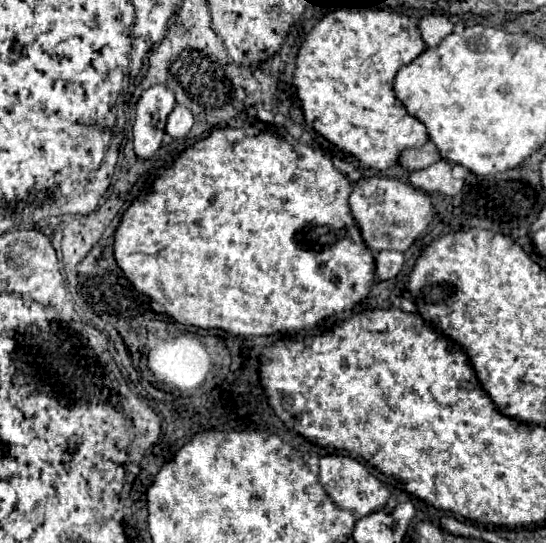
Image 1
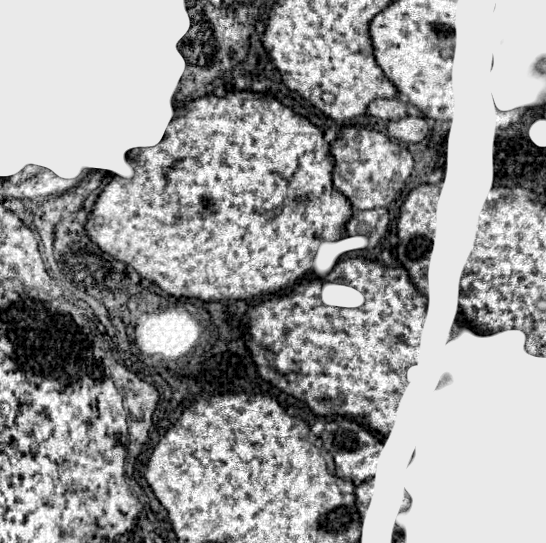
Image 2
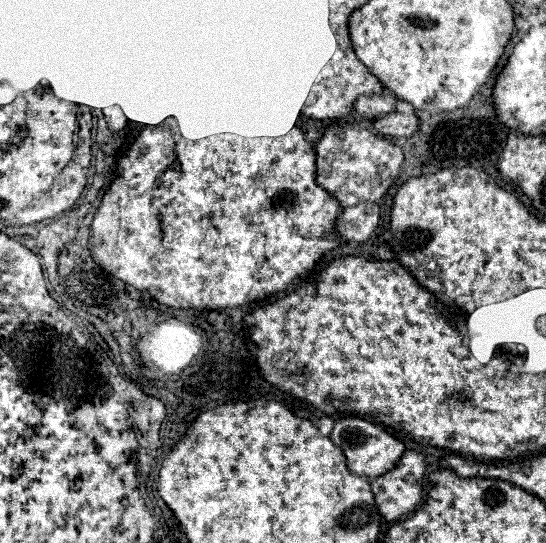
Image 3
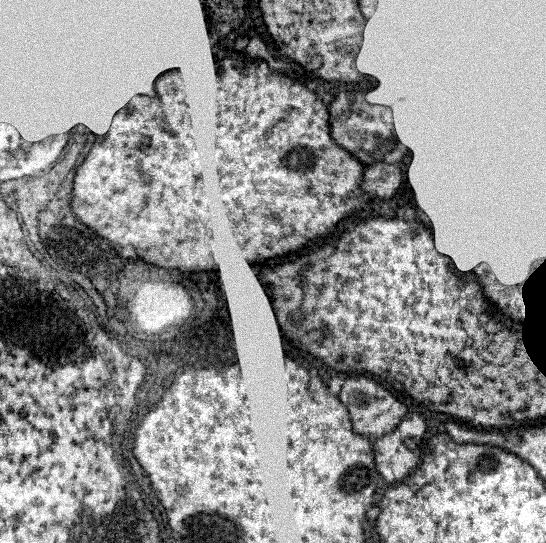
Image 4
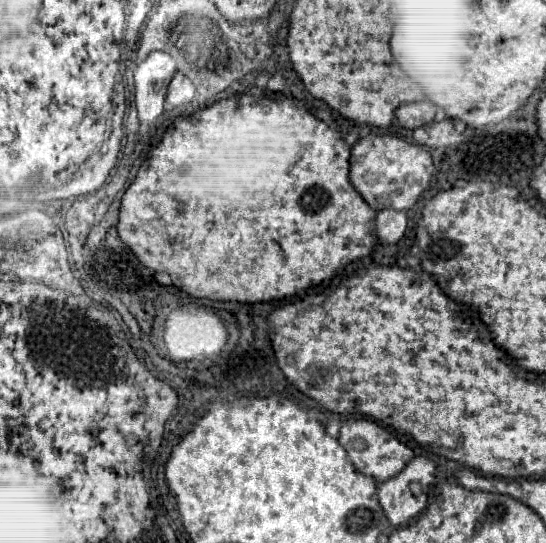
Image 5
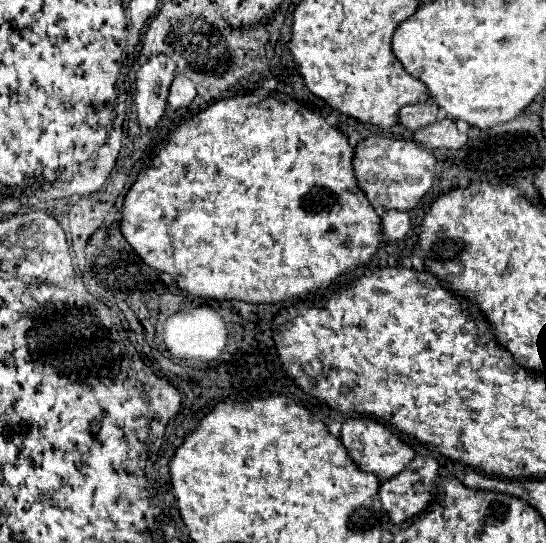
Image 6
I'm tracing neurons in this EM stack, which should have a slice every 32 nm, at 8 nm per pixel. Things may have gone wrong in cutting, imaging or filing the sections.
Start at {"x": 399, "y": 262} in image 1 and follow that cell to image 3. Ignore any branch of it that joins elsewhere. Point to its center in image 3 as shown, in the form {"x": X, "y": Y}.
{"x": 358, "y": 223}

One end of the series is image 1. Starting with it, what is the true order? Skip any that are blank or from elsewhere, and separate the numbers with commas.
1, 6, 5, 4, 3, 2

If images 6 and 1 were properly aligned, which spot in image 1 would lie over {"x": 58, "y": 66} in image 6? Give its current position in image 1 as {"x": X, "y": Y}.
{"x": 57, "y": 86}

